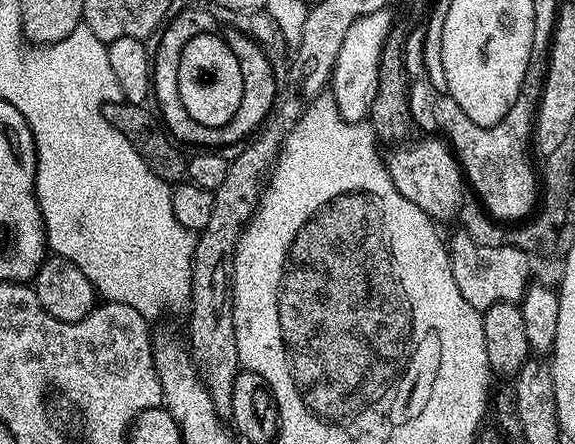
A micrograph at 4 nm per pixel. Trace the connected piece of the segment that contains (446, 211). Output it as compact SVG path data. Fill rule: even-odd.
M444 141L417 142L414 146L402 145L393 155L388 155L389 175L407 200L433 219L434 223L449 222L461 210L461 197L467 191L467 182L463 177L463 167L458 157ZM442 142L442 143L441 143ZM402 149L402 150L401 150Z

